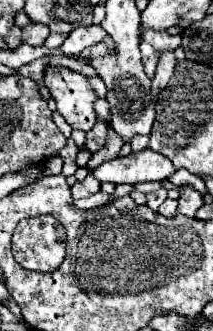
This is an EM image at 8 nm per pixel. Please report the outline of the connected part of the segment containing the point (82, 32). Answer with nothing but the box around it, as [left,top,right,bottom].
[61,26,111,56]

